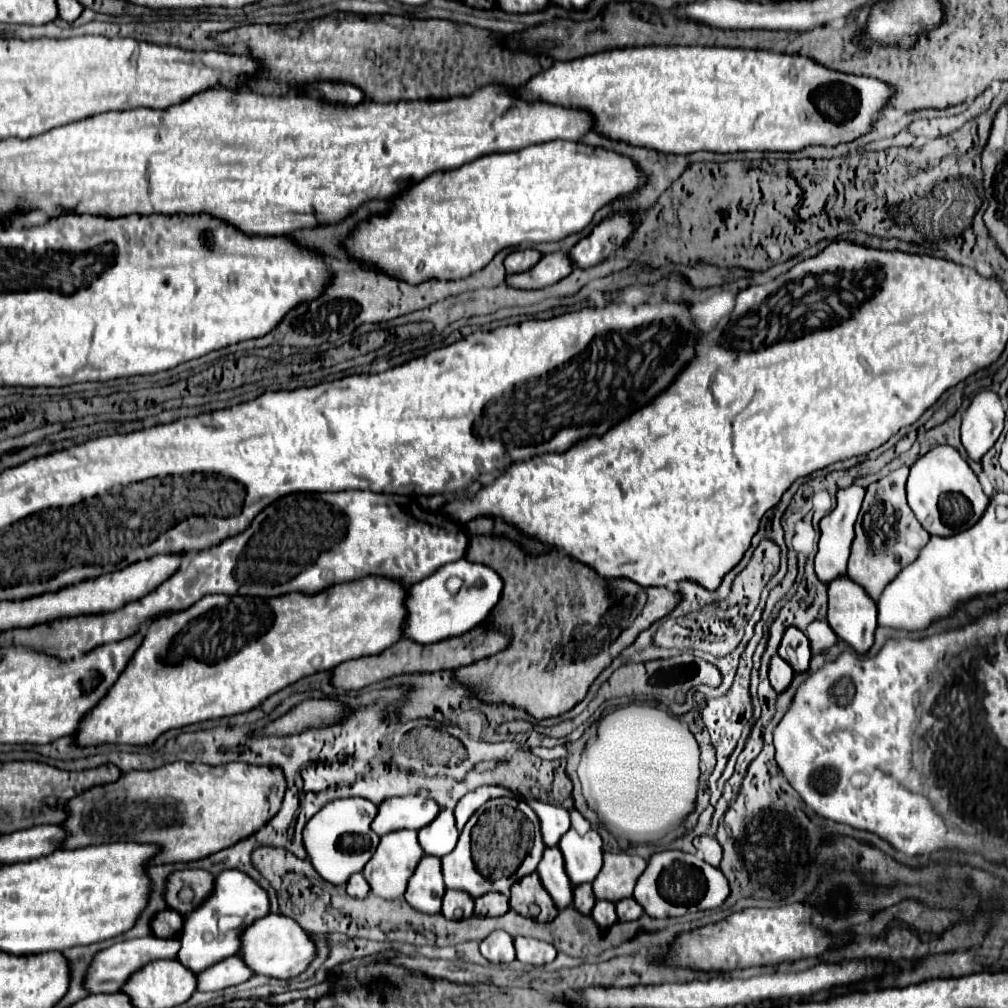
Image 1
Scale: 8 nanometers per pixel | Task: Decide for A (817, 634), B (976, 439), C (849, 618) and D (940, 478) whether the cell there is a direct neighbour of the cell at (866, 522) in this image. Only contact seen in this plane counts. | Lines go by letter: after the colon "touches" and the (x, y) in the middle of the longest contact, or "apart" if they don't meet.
A: apart
B: apart
C: touches (861, 588)
D: touches (912, 510)

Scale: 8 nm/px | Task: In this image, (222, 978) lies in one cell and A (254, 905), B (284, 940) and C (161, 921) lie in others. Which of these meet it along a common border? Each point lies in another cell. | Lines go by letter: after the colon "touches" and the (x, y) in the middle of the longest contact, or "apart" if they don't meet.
A: touches (218, 962)
B: touches (246, 964)
C: apart

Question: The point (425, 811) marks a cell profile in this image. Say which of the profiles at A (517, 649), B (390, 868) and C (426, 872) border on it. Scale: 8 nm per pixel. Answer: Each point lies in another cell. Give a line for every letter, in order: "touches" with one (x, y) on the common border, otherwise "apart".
A: apart
B: touches (399, 830)
C: apart

